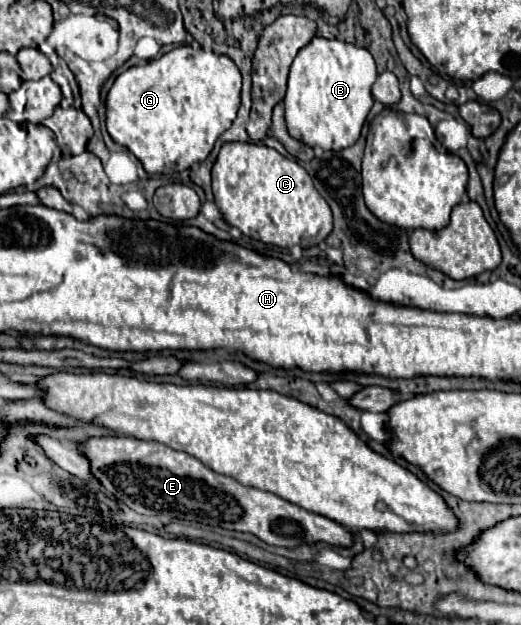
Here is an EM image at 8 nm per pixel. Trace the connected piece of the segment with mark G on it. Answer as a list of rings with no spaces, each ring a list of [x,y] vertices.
[[[181,45],[181,47],[175,47],[171,49],[169,53],[161,55],[159,59],[153,59],[153,61],[147,61],[143,65],[135,65],[135,67],[129,67],[127,71],[123,71],[121,75],[117,75],[113,87],[109,89],[109,95],[105,100],[106,107],[106,127],[109,131],[109,135],[113,137],[115,143],[127,147],[141,163],[143,163],[143,169],[147,173],[175,173],[175,171],[185,171],[189,169],[193,163],[201,163],[207,159],[207,155],[211,153],[213,149],[213,143],[217,141],[217,137],[227,131],[227,127],[231,127],[235,115],[237,115],[237,109],[241,104],[241,73],[237,69],[237,65],[227,57],[227,55],[215,55],[213,51],[203,51],[203,49],[197,49],[197,47],[191,47],[191,45]]]

